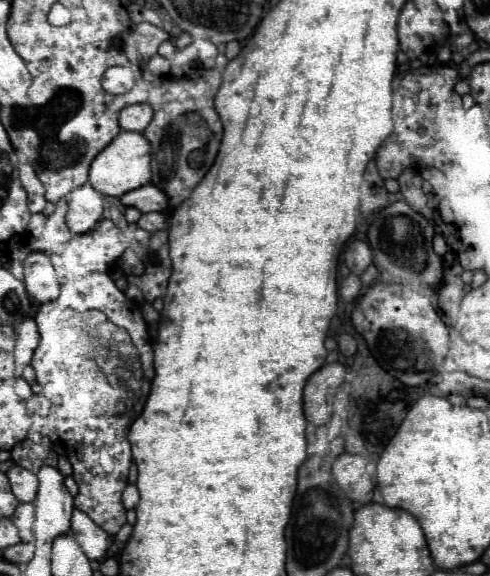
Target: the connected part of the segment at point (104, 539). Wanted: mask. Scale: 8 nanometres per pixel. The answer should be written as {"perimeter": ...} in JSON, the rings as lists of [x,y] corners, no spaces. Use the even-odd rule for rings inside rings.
{"perimeter":[[[81,509],[73,511],[71,529],[89,559],[101,559],[109,547],[109,533],[95,525]]]}

